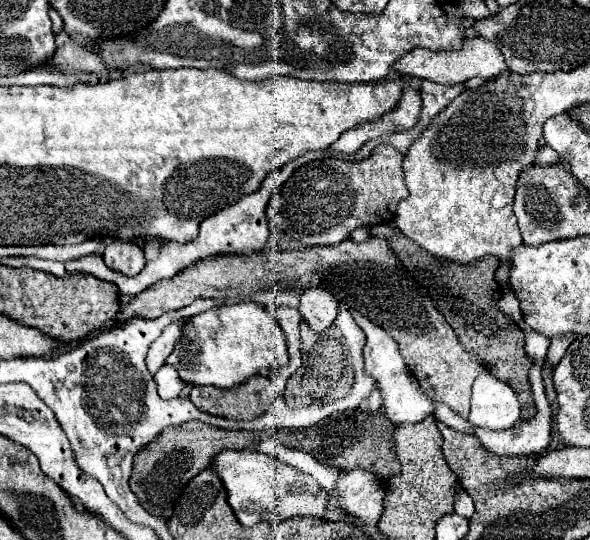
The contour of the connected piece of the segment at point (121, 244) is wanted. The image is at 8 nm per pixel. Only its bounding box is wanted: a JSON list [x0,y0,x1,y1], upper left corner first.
[104,240,146,276]

